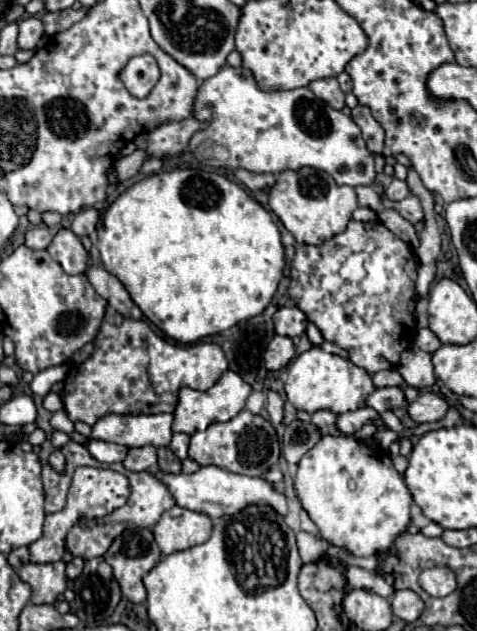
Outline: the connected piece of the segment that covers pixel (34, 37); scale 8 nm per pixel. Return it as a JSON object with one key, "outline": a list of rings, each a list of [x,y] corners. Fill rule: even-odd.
{"outline":[[[25,17],[19,21],[19,47],[35,49],[43,35],[43,23],[37,17]]]}

